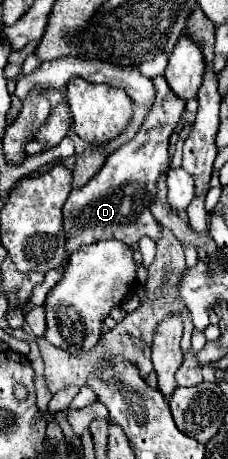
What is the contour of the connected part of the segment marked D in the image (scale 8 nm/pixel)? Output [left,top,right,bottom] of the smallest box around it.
[23,76,185,312]

